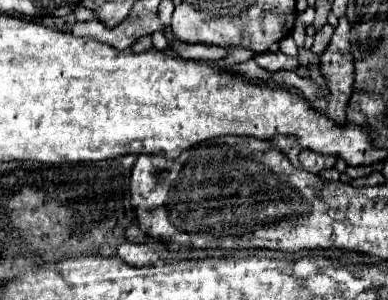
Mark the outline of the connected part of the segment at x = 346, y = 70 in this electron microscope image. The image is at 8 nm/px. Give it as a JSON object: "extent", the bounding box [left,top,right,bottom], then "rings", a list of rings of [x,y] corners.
{"extent":[314,17,354,123],"rings":[[[346,17],[338,19],[332,41],[320,57],[322,75],[328,81],[328,91],[322,99],[314,101],[314,109],[332,117],[334,123],[346,123],[346,101],[352,95],[354,59],[350,53],[350,25]]]}

